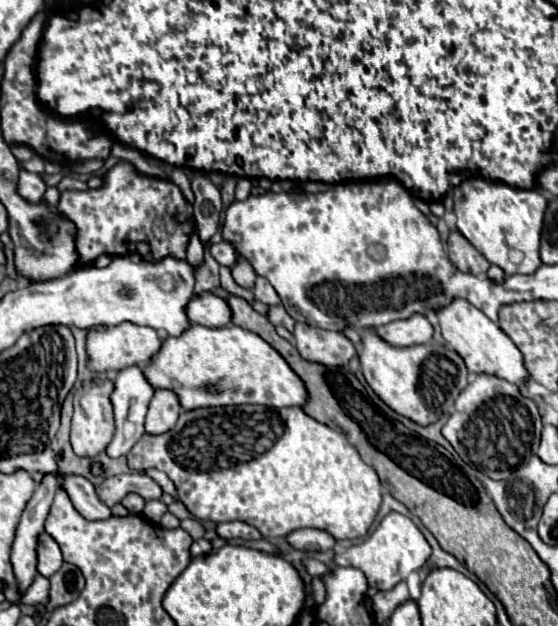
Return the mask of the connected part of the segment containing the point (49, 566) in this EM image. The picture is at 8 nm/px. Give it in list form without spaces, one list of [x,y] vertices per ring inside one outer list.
[[[43,532],[37,540],[37,570],[39,570],[39,574],[49,578],[61,568],[61,564],[63,564],[63,556],[61,556],[59,544],[47,532]]]

